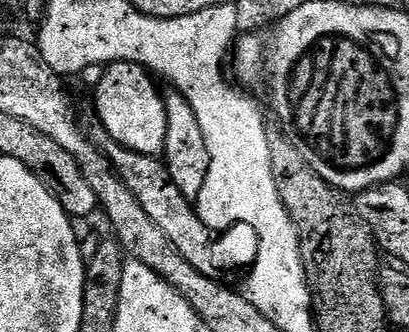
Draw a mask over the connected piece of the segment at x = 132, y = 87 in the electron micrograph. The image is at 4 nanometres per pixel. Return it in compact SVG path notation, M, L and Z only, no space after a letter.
M111 62L102 71L102 79L93 87L94 110L107 130L109 141L141 154L161 155L166 149L168 116L166 98L158 91L155 75L135 62Z

